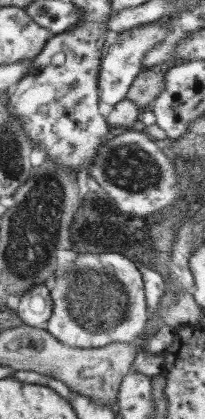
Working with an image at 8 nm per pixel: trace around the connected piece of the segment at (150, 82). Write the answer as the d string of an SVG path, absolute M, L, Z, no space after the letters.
M142 69L136 79L132 81L128 93L126 93L126 99L136 105L140 111L146 109L146 105L150 105L150 101L154 101L162 91L164 91L166 83L164 83L164 75L156 69Z

